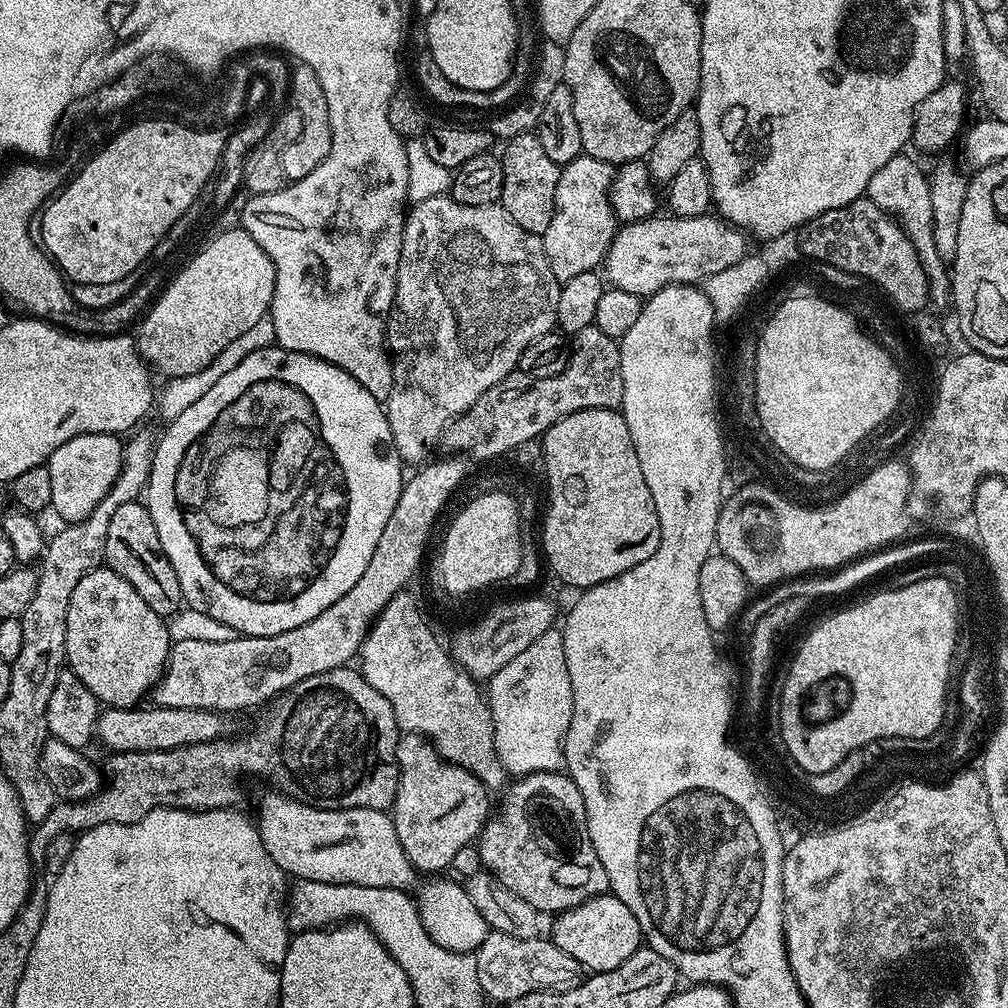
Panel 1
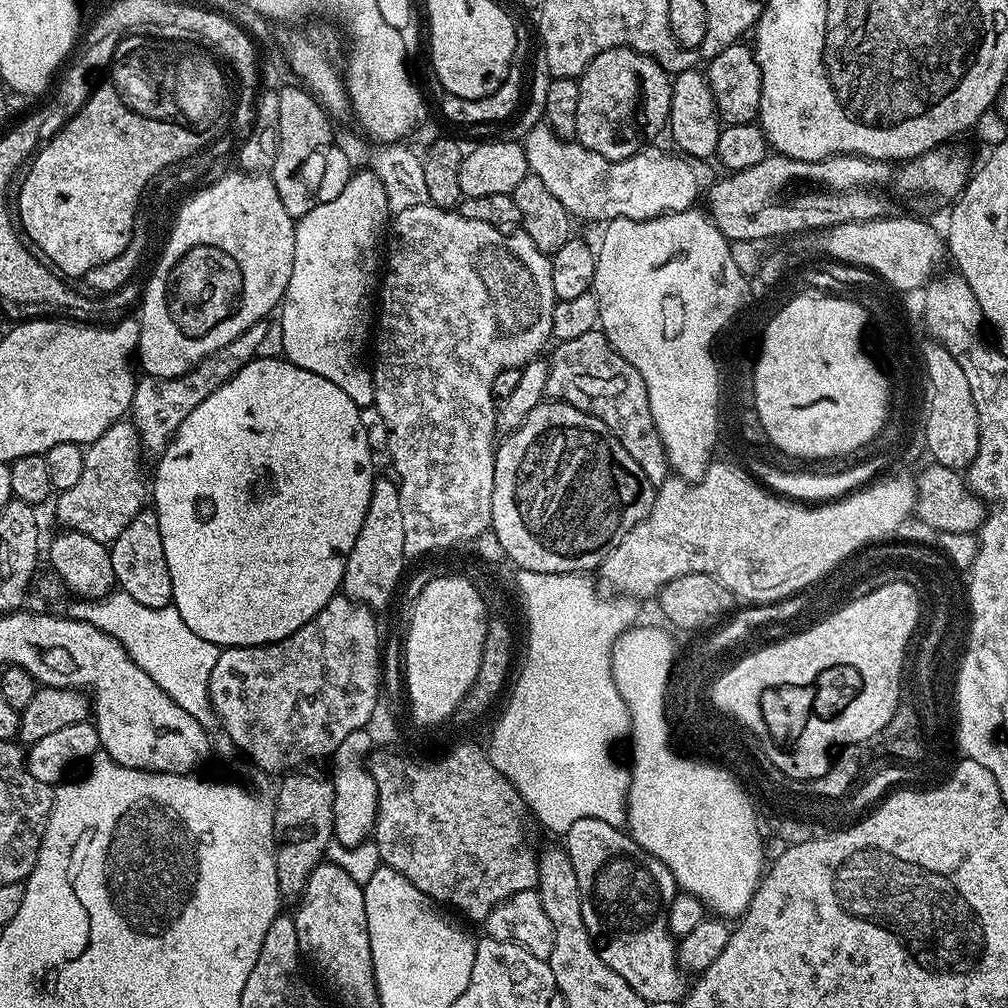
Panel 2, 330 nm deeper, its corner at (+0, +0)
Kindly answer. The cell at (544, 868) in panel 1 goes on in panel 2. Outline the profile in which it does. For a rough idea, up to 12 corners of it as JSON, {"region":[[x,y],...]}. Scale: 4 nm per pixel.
{"region":[[623,827],[563,847],[602,962],[650,1006],[683,1001],[674,874]]}

